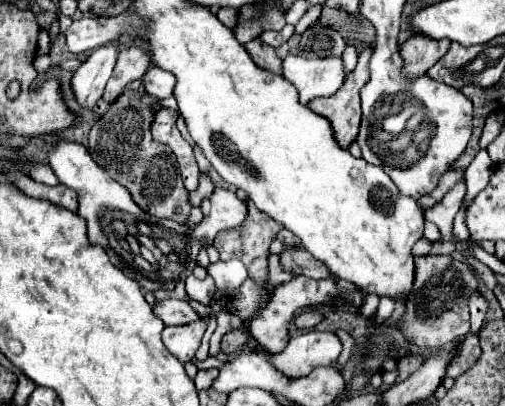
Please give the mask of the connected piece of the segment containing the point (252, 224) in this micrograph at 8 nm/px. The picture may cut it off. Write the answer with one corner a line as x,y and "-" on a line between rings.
247,201
249,205
249,215
243,221
243,225
235,227
235,229
227,229
221,231
217,235
217,239
213,239
213,247
219,251
219,261
229,261
229,259
241,259
245,261
245,267
249,271
249,277
257,283
265,283
267,281
267,257
269,257
269,245
273,243
273,239
277,237
277,233
283,229
277,221
273,221
271,217
267,217
263,211
259,211
253,201

